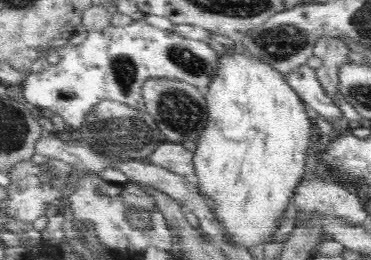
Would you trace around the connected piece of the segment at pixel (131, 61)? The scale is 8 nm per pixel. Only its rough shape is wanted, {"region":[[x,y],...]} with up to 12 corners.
{"region":[[142,20],[47,48],[20,98],[68,122],[145,108],[149,79],[205,95],[220,54]]}

